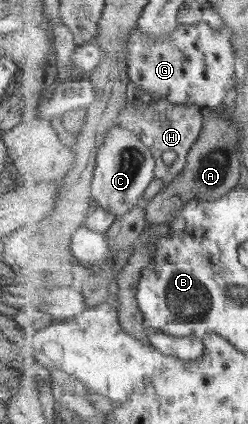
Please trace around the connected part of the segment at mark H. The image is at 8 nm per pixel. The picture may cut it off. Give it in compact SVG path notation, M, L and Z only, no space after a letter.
M164 98L137 99L132 106L127 106L118 116L118 126L138 134L155 158L156 179L161 179L168 187L176 175L183 173L188 166L188 156L204 126L204 108L196 105L174 104Z

